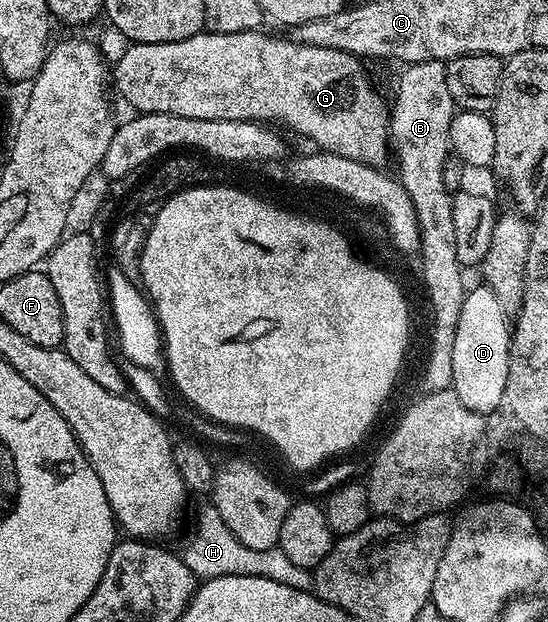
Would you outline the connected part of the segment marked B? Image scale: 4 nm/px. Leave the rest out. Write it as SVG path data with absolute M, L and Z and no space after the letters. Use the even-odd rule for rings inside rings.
M442 61L405 64L400 86L396 89L396 102L390 105L390 145L394 150L395 172L401 187L414 203L419 222L424 222L425 273L428 285L431 285L432 303L436 304L436 313L439 313L435 352L423 384L429 392L451 388L455 332L466 292L464 277L460 274L458 247L454 247L453 194L449 193L446 183L442 183L442 167L450 156L450 123L452 114L457 112L446 87L444 66Z

